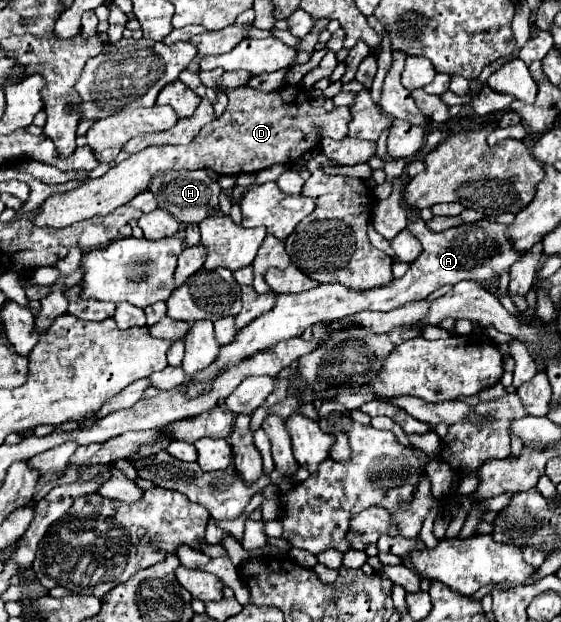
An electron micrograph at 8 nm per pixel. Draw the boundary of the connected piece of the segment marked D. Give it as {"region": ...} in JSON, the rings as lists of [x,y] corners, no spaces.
{"region":[[[284,85],[274,93],[262,93],[250,87],[238,87],[228,91],[226,111],[208,123],[190,145],[146,147],[130,159],[114,165],[106,175],[98,179],[86,179],[80,187],[50,195],[38,209],[34,223],[38,227],[62,229],[76,221],[90,219],[94,215],[108,215],[116,207],[126,205],[132,197],[148,189],[152,175],[166,169],[212,169],[218,175],[258,173],[276,163],[292,163],[306,151],[312,151],[324,137],[344,139],[348,133],[350,111],[348,107],[336,107],[326,113],[324,107],[314,107],[304,97],[304,89],[296,85]]]}

